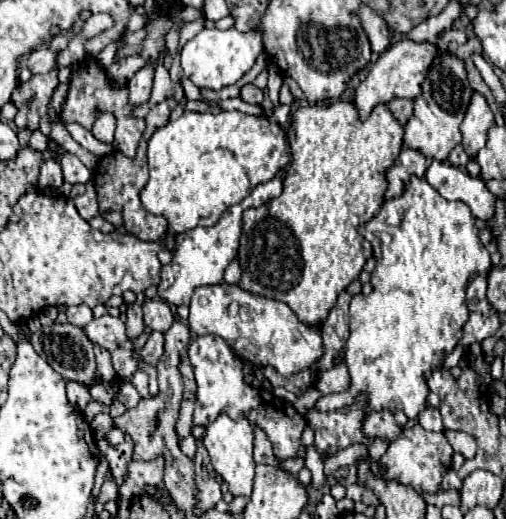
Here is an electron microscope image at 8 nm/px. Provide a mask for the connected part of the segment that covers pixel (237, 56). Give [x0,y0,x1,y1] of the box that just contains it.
[181,28,263,90]

